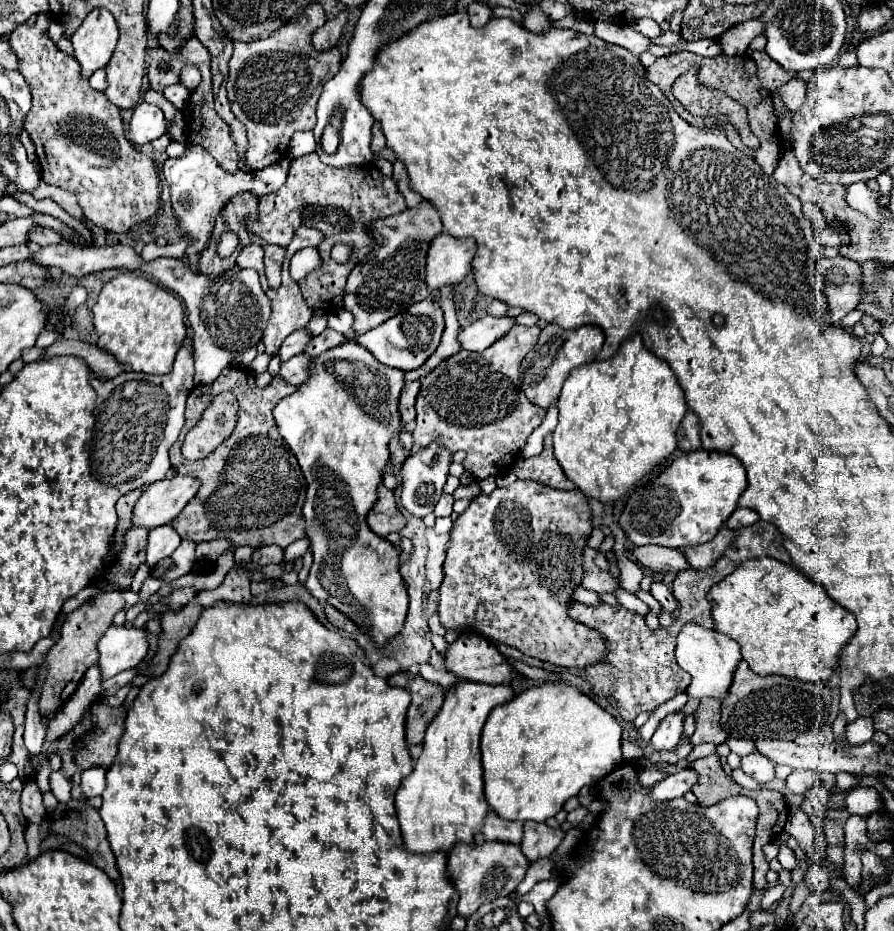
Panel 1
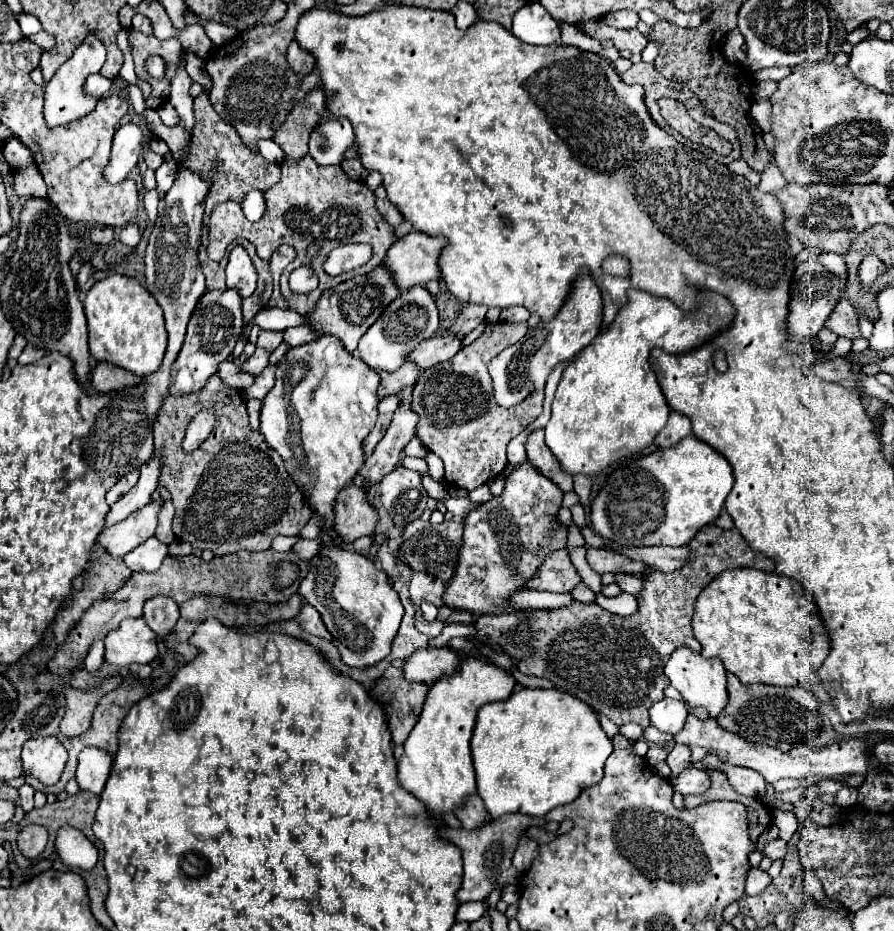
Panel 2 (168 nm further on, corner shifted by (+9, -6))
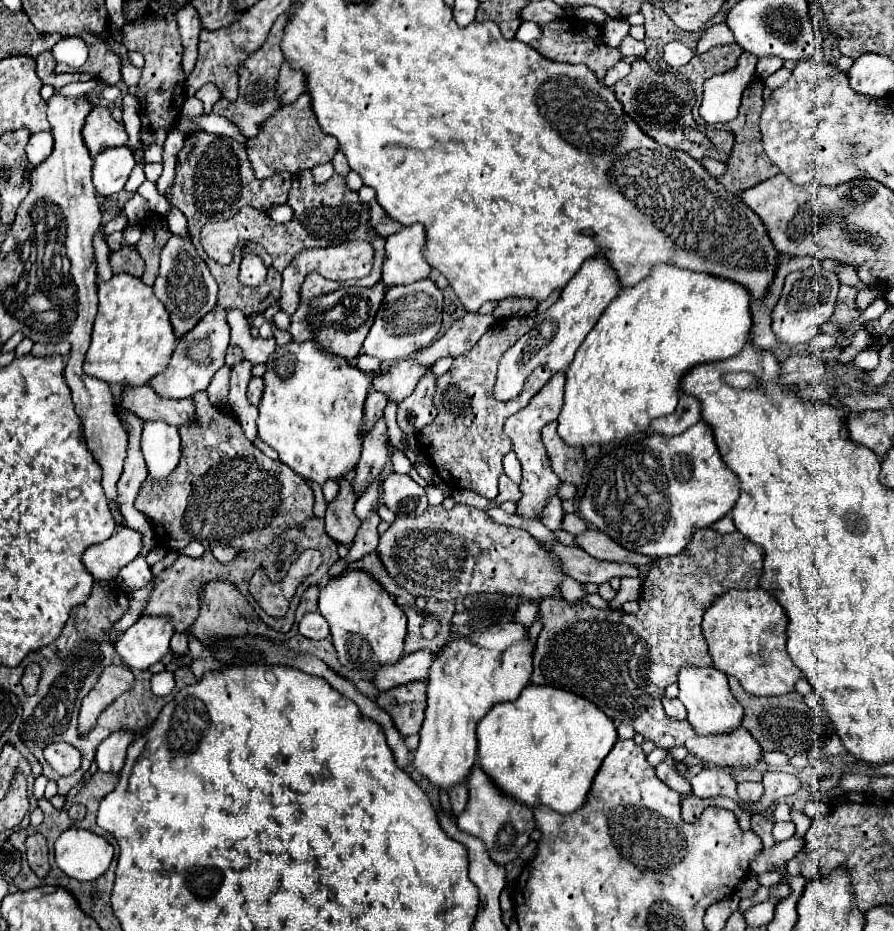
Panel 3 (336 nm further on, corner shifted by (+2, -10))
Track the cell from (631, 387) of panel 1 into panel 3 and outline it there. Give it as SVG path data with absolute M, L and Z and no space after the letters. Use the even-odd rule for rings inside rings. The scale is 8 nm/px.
M668 263L654 265L646 279L634 287L624 287L618 293L578 347L576 357L566 371L566 395L558 417L558 435L568 445L588 447L592 443L606 445L610 441L623 441L634 433L644 433L652 419L670 415L676 409L680 379L692 367L738 355L750 341L750 329L750 293L744 285Z

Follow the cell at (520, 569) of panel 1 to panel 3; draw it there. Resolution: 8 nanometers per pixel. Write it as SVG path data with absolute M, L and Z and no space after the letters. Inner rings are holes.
M554 373L550 377L550 381L530 399L530 403L524 409L520 409L518 413L514 413L512 417L508 417L504 423L504 433L512 439L512 449L518 455L518 461L522 463L522 483L520 483L522 499L518 501L518 515L522 515L522 517L538 519L546 501L552 495L556 495L558 485L560 485L560 479L552 471L550 459L548 459L544 443L540 439L540 429L546 423L558 419L562 405L564 405L564 383L566 383L566 375Z

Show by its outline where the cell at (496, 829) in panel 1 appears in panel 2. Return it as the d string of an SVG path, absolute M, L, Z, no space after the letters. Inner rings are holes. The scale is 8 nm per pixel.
M473 795L461 809L457 809L457 819L463 823L465 829L473 831L473 829L479 829L483 827L485 823L491 821L483 801L479 799L479 795Z

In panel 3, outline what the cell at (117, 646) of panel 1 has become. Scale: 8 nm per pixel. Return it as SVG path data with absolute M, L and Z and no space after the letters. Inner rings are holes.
M142 615L120 635L120 639L116 641L116 649L122 655L126 667L148 669L170 651L168 645L172 635L174 627L170 617Z

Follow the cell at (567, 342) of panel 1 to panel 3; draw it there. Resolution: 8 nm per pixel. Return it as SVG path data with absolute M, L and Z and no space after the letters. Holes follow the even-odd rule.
M592 255L582 263L578 273L566 283L564 291L560 293L558 301L542 313L536 313L534 327L512 347L504 353L498 365L498 381L494 395L500 401L508 401L516 397L522 387L524 379L538 367L548 365L552 371L566 371L574 359L576 349L592 331L596 321L600 319L602 311L612 303L612 299L620 291L620 281L616 279L616 271L610 267L604 255Z

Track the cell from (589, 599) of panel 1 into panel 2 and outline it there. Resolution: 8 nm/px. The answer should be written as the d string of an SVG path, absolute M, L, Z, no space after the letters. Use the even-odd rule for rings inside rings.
M525 589L521 591L521 595L513 597L513 603L517 603L517 607L521 607L523 611L525 609L557 609L557 607L569 607L573 603L573 595Z

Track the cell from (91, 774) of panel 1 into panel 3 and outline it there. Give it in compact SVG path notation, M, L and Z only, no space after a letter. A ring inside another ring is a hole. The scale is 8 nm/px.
M116 731L116 735L108 735L96 751L96 763L100 771L118 773L126 761L126 749L136 741L136 733L132 731Z

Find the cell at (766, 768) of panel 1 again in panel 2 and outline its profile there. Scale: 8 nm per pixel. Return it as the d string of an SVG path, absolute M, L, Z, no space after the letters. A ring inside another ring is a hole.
M707 755L703 759L703 763L707 767L715 767L719 771L723 771L731 783L731 787L747 797L757 797L763 799L765 797L765 789L767 789L767 781L753 769L745 769L739 765L727 765L723 761L719 761L717 755Z

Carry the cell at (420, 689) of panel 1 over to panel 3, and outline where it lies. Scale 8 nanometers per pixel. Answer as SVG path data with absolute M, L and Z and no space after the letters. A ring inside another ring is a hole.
M412 681L378 693L376 703L392 717L402 737L418 733L426 709L426 683Z

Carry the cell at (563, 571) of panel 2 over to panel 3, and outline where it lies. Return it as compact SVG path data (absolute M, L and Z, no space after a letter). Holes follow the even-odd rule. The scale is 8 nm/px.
M456 503L452 509L430 505L418 517L396 517L394 523L380 535L376 553L398 587L406 589L412 597L434 597L438 601L454 601L458 597L474 593L504 593L518 595L528 601L540 601L544 597L550 597L566 577L560 571L560 563L550 557L548 551L530 533L500 525L490 519L486 511L462 503Z

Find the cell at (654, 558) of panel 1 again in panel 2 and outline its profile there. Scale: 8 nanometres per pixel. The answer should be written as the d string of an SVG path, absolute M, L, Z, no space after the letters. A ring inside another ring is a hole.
M601 547L601 549L587 549L587 561L591 565L593 571L597 571L599 575L603 573L641 573L645 571L645 563L641 561L633 561L627 555L613 551L609 547Z

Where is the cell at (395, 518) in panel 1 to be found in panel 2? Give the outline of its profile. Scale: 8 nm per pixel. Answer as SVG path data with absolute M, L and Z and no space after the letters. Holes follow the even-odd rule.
M349 485L337 497L333 505L335 511L335 531L341 535L345 543L353 543L359 537L375 535L375 527L379 523L379 513L367 499L361 487Z

